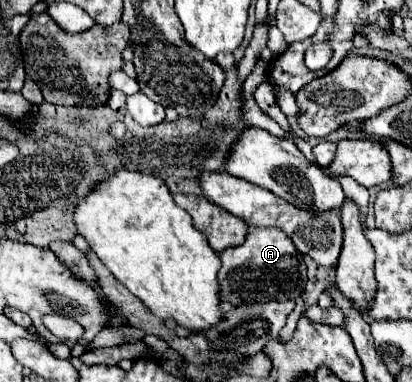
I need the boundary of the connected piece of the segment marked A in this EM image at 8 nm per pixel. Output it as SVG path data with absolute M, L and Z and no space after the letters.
M249 229L245 243L219 253L219 299L231 305L255 305L263 301L297 299L307 283L303 255L279 229Z

